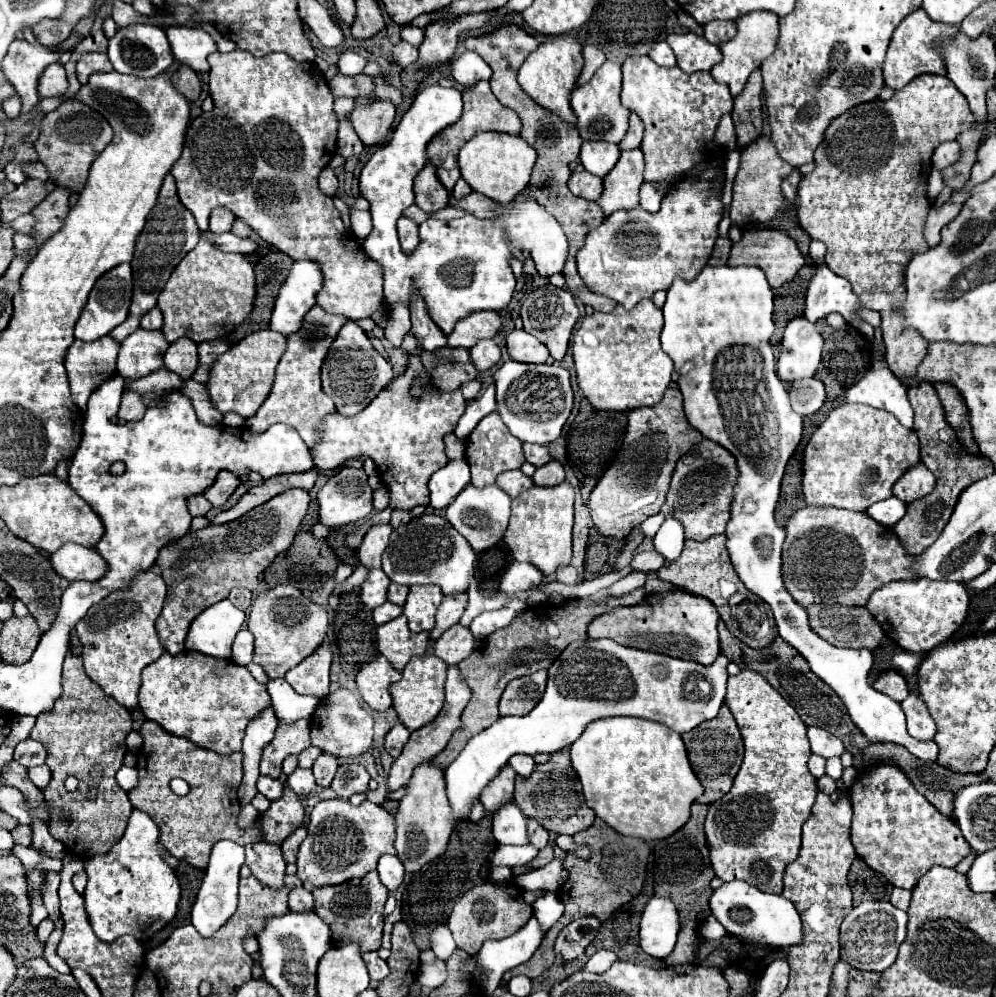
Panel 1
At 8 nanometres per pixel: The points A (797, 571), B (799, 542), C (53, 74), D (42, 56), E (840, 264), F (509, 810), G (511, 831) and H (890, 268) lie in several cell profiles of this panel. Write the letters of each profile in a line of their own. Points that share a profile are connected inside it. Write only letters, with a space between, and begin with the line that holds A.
A B
C
D
E H
F G

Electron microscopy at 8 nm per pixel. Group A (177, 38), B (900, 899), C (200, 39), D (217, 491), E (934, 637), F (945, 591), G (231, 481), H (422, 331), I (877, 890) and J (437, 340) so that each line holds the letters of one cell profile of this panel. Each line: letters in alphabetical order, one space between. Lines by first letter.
A C
B
D G
E F
H J
I

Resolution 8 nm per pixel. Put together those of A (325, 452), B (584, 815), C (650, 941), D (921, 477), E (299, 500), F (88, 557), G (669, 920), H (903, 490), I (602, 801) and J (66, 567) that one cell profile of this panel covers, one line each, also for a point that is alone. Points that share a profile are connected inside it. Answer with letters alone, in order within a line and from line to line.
A
B
C G
D H
E
F J
I

